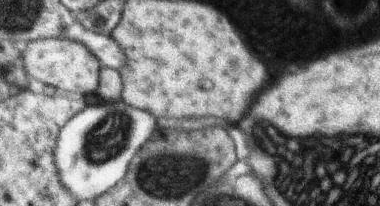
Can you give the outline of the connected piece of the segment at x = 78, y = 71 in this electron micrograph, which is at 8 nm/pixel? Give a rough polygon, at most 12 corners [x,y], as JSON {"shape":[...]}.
{"shape":[[66,38],[22,50],[29,77],[79,96],[98,89],[100,59]]}

